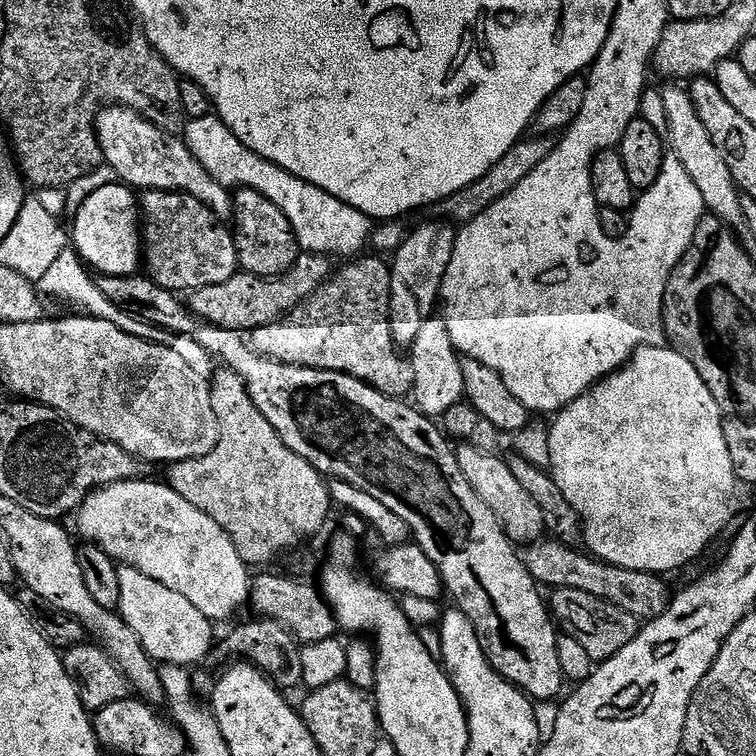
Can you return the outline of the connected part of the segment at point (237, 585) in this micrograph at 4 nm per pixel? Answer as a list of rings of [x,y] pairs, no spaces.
[[[123,480],[97,488],[80,503],[75,513],[76,528],[84,535],[83,539],[90,544],[97,544],[111,560],[123,562],[129,568],[136,568],[154,582],[162,582],[170,590],[182,594],[206,614],[213,622],[228,620],[243,604],[250,600],[249,565],[238,554],[234,542],[212,518],[198,506],[186,502],[182,494],[178,494],[168,483],[156,480]]]

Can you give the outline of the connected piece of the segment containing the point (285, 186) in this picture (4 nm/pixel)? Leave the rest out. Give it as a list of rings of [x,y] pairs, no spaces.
[[[209,114],[188,120],[182,128],[182,139],[190,154],[194,154],[202,170],[206,170],[214,182],[229,190],[237,186],[258,190],[258,194],[270,198],[270,202],[274,202],[274,206],[286,214],[303,251],[348,254],[369,243],[374,224],[366,214],[354,210],[354,206],[346,206],[346,202],[334,198],[334,194],[326,194],[326,190],[318,190],[318,186],[310,186],[310,182],[294,178],[294,174],[282,170],[282,166],[266,162],[245,146],[219,116]]]

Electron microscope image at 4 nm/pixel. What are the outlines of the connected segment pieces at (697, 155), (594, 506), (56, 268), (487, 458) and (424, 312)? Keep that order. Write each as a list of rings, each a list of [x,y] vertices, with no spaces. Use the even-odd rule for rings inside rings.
[[[687,87],[664,88],[661,91],[661,98],[666,112],[666,144],[671,155],[676,156],[678,162],[682,162],[682,170],[686,170],[686,174],[690,174],[690,178],[694,181],[694,186],[698,186],[704,199],[705,209],[711,215],[717,216],[729,228],[743,229],[744,215],[740,202],[742,193],[730,174],[730,166],[726,166],[718,146],[714,146],[706,126],[702,126],[702,118],[698,118],[698,110],[694,110],[694,102],[690,98]]]
[[[647,344],[639,348],[620,369],[612,372],[606,379],[600,380],[590,390],[583,392],[574,402],[555,413],[553,424],[548,428],[550,438],[550,474],[556,480],[558,490],[570,502],[570,506],[580,517],[584,529],[583,543],[588,544],[587,551],[598,560],[607,564],[622,566],[626,570],[642,570],[657,574],[669,574],[675,568],[684,568],[691,560],[696,560],[712,544],[712,539],[723,530],[732,516],[732,495],[738,489],[738,481],[734,474],[734,462],[730,462],[730,450],[726,446],[724,420],[720,417],[718,402],[714,402],[714,394],[710,394],[710,386],[702,382],[698,370],[682,358],[670,346]]]
[[[65,252],[58,256],[53,265],[46,270],[42,278],[36,282],[36,285],[37,289],[45,297],[50,296],[52,298],[58,298],[64,303],[84,311],[81,313],[84,313],[91,319],[108,321],[114,326],[121,328],[126,334],[137,336],[143,340],[149,340],[155,344],[166,346],[170,350],[174,350],[174,354],[180,355],[181,358],[193,368],[194,374],[198,374],[205,378],[213,375],[214,361],[212,356],[206,350],[202,350],[202,346],[198,346],[198,342],[194,342],[192,336],[179,336],[173,332],[167,332],[158,326],[147,324],[145,320],[139,320],[136,316],[131,316],[122,310],[118,310],[118,306],[114,306],[112,302],[107,301],[99,283],[94,278],[92,280],[91,276],[93,277],[78,254],[74,252]]]
[[[464,442],[455,449],[456,461],[474,494],[482,498],[490,506],[490,510],[500,520],[500,525],[504,527],[504,533],[508,535],[509,540],[517,545],[523,546],[539,540],[545,535],[544,519],[542,510],[526,490],[522,490],[522,482],[514,478],[510,470],[507,459],[499,455],[491,456],[482,450],[478,450],[470,442]]]
[[[435,218],[429,224],[420,224],[416,229],[409,231],[404,237],[402,246],[390,260],[390,304],[388,317],[390,330],[394,334],[394,342],[401,350],[411,349],[414,338],[418,338],[418,330],[437,311],[442,282],[446,278],[446,270],[450,266],[450,258],[454,258],[457,229],[447,219]]]

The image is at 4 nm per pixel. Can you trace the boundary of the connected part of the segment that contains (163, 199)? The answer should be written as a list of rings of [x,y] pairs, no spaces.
[[[144,192],[138,203],[139,215],[142,217],[142,264],[155,284],[177,294],[187,294],[202,286],[218,286],[218,282],[234,278],[240,268],[236,237],[229,225],[202,206],[198,198],[185,192]]]

